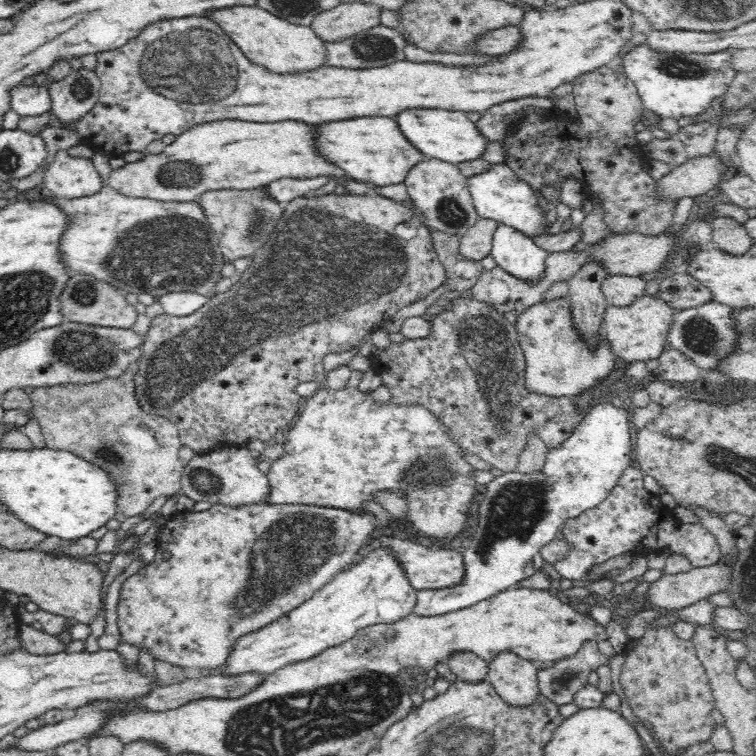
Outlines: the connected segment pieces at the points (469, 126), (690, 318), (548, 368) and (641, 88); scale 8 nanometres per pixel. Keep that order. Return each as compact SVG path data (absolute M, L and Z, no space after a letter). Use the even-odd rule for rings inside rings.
M408 109L395 116L399 129L422 155L458 165L482 159L490 140L484 138L477 124L462 111L442 109Z
M710 301L702 306L677 310L673 325L668 333L668 344L686 354L702 371L720 370L722 362L734 354L741 334L737 331L736 309Z
M569 297L555 298L550 301L540 301L528 307L520 316L517 316L515 329L524 357L526 358L526 389L530 393L564 398L580 395L587 389L594 388L598 382L606 379L616 366L616 355L611 351L610 341L602 332L594 344L589 344L577 331L573 323L573 314Z
M641 43L625 56L624 72L625 75L635 84L637 93L642 99L642 104L646 112L656 114L664 118L674 118L676 121L680 118L695 120L700 113L707 110L716 98L720 99L727 92L734 77L740 72L731 65L734 48L726 48L718 52L708 54L700 52L675 52L675 53L658 53L652 51L646 43Z

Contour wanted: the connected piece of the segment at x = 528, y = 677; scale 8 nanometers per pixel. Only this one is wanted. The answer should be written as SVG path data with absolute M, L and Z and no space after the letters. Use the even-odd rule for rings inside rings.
M503 652L489 663L485 680L496 689L500 699L512 707L530 706L541 694L537 666L517 654Z

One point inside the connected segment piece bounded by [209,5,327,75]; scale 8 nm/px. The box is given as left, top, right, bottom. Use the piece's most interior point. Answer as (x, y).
(284, 48)

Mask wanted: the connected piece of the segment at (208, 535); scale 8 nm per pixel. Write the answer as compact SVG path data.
M212 505L209 510L203 512L180 511L174 516L166 518L165 524L160 526L158 538L158 552L154 560L133 574L121 587L118 604L117 623L122 633L122 641L138 648L152 650L153 656L178 664L182 668L218 668L226 662L228 652L232 650L234 640L243 635L254 633L262 629L262 626L278 620L280 616L298 608L312 595L329 583L340 571L348 568L354 562L354 556L364 544L370 541L370 534L377 528L376 517L371 512L352 512L330 507L318 507L310 505L250 505L234 509L224 505Z

